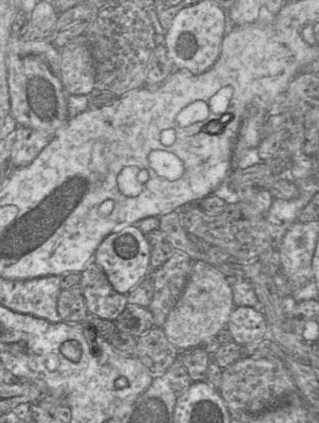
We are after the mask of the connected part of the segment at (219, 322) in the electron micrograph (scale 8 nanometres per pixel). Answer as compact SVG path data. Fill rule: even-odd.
M193 261L186 285L161 329L178 350L185 351L216 338L226 328L234 308L230 280L217 267L205 261Z

